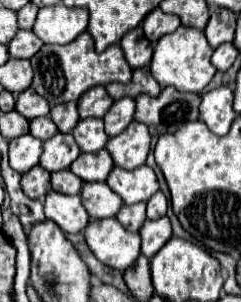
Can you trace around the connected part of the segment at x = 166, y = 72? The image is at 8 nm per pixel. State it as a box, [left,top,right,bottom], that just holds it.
[151,26,217,94]

